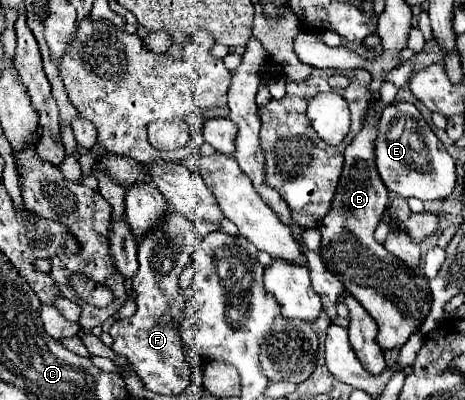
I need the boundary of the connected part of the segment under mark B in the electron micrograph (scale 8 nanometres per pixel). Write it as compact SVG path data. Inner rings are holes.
M379 111L375 113L373 119L365 119L361 133L345 149L345 167L331 203L331 211L319 223L319 231L321 231L319 255L325 267L377 321L379 347L391 351L407 343L407 339L419 329L431 307L431 291L427 279L421 275L419 269L407 269L405 263L399 263L373 237L373 231L379 225L389 203L389 191L379 179L373 161L373 141L375 141L377 121L379 121Z

